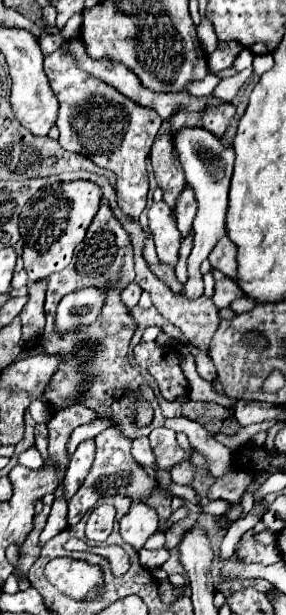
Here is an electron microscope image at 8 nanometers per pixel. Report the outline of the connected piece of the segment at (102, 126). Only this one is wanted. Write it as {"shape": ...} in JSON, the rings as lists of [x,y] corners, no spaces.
{"shape":[[[65,47],[45,57],[45,73],[51,81],[51,89],[59,99],[59,143],[63,149],[89,157],[95,165],[105,167],[117,175],[115,187],[121,209],[139,219],[147,203],[149,179],[147,179],[147,155],[153,137],[161,125],[161,117],[151,107],[141,107],[121,95],[107,83],[81,71],[75,61],[65,53]]]}

